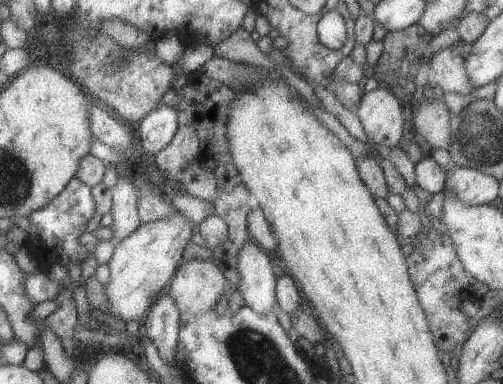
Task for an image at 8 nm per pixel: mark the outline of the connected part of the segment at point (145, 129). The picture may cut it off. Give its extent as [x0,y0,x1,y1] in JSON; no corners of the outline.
[139,103,178,155]

